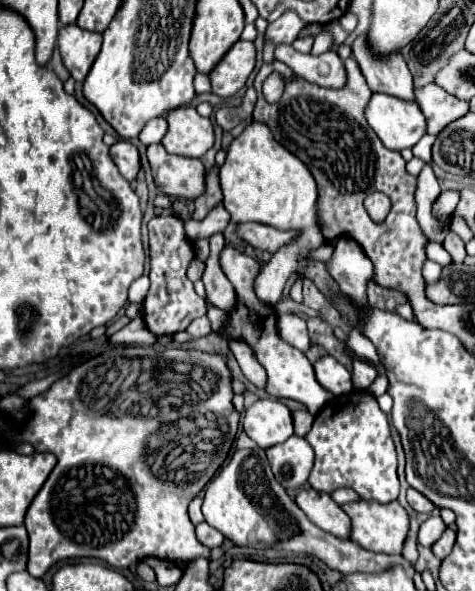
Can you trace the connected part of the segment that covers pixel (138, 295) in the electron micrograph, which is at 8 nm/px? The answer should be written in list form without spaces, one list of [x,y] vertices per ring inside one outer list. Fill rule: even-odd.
[[[143,274],[140,278],[135,280],[128,290],[129,302],[143,302],[143,298],[147,295],[150,287],[149,277]]]

